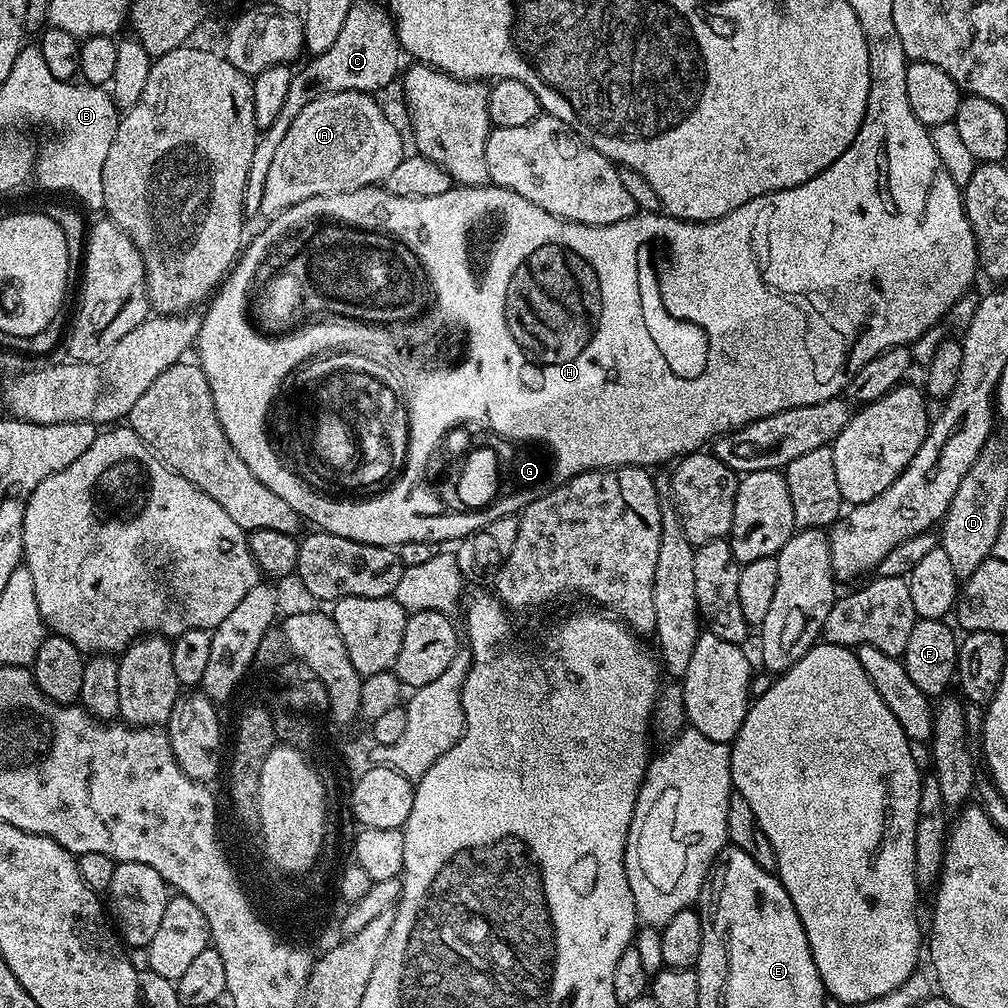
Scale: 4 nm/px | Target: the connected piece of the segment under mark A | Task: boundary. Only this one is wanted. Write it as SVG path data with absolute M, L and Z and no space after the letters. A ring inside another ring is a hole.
M339 91L338 94L316 98L302 108L298 117L291 122L281 145L274 150L273 161L266 174L266 185L263 186L260 203L262 216L271 218L307 198L373 187L390 176L391 171L404 159L406 149L399 130L375 100L371 93Z

